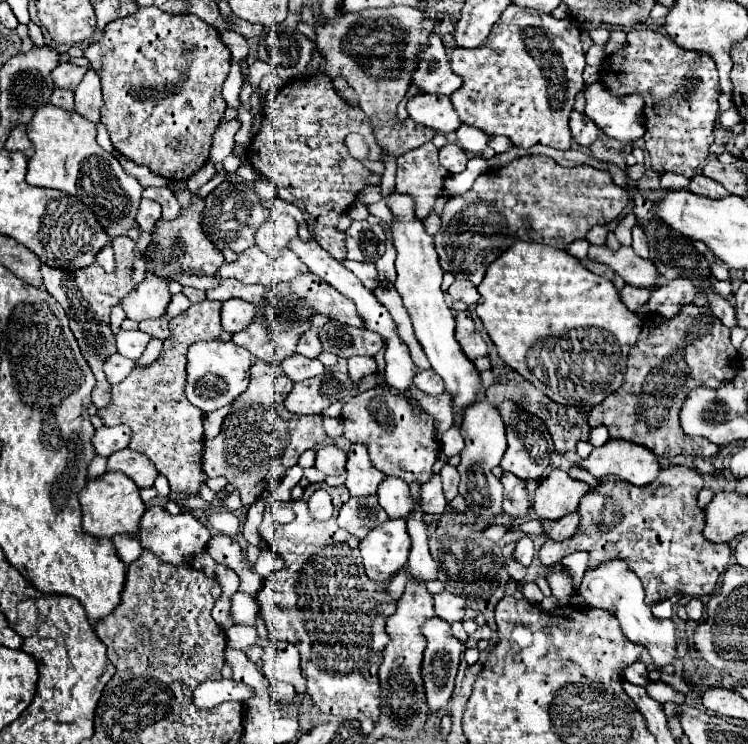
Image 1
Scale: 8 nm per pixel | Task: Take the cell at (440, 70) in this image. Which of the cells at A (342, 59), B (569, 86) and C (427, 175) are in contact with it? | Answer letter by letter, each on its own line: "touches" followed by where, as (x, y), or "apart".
A: touches (417, 57)
B: touches (457, 76)
C: apart

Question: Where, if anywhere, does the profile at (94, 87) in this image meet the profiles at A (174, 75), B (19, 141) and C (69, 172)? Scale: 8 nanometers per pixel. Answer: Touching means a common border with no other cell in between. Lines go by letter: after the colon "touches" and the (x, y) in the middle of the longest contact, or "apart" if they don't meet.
A: touches (101, 90)
B: apart
C: touches (85, 117)

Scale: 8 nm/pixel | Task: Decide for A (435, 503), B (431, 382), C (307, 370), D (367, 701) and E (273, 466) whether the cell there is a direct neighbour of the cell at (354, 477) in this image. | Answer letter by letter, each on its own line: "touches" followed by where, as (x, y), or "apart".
A: apart
B: apart
C: apart
D: touches (347, 489)
E: apart

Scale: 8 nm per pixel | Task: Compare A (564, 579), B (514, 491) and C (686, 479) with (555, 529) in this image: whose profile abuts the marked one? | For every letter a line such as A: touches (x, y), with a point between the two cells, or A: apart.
A: apart
B: apart
C: touches (573, 533)

